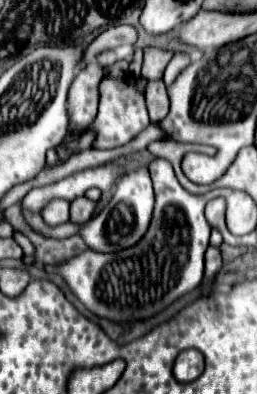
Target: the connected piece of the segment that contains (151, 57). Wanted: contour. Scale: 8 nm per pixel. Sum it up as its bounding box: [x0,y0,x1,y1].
[142,48,172,80]

